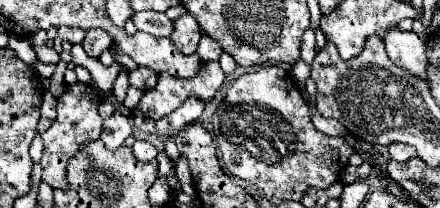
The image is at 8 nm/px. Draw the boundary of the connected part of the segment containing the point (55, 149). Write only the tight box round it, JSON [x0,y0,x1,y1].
[41,83,103,189]

